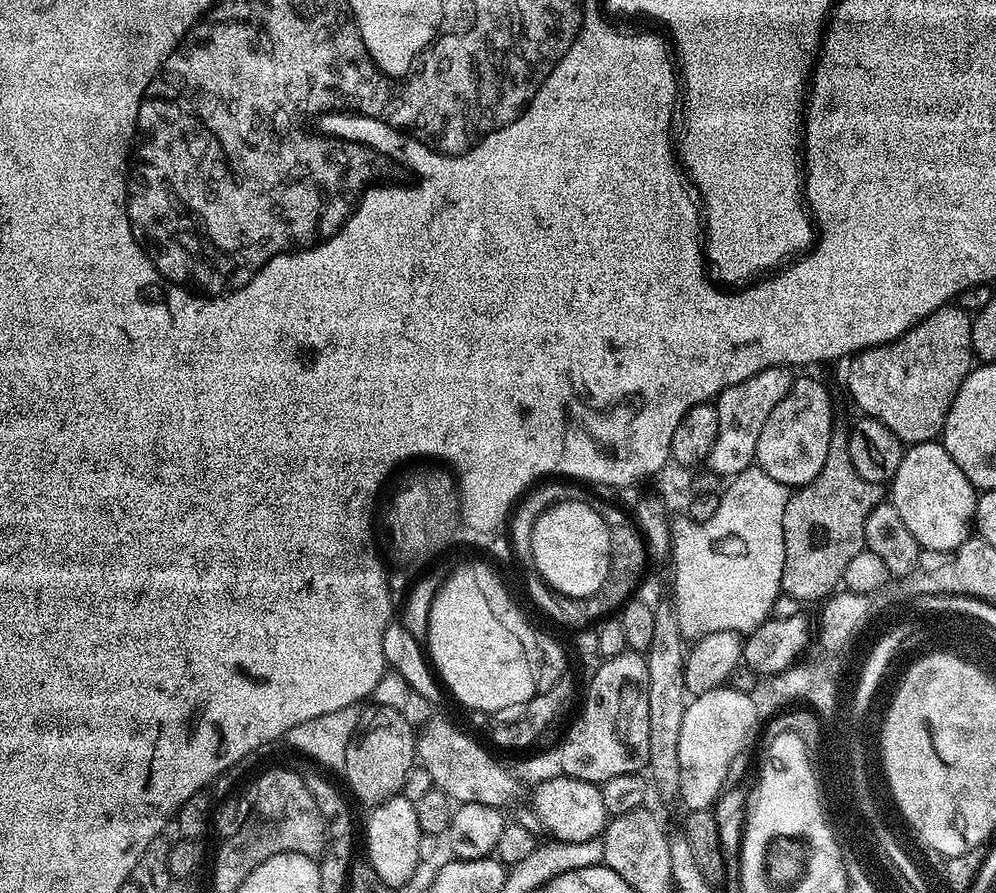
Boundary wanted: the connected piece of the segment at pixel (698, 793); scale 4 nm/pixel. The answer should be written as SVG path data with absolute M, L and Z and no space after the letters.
M727 686L711 689L700 696L692 696L687 701L685 716L682 718L682 730L679 735L678 761L681 767L681 790L679 803L685 804L688 812L709 810L724 792L730 777L728 771L736 755L745 751L744 743L748 735L757 727L752 721L752 709L756 707L753 697L747 692L739 692Z

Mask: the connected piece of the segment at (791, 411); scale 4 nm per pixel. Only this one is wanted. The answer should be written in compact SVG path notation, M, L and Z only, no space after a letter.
M797 375L790 386L790 394L774 406L770 418L762 425L755 467L766 470L770 478L789 486L810 483L818 478L818 470L822 470L826 454L830 454L835 424L836 412L832 409L832 396L827 386L812 376Z

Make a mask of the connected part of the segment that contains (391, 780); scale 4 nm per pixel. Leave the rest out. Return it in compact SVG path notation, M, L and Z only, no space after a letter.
M380 704L377 708L364 708L360 715L360 724L362 732L357 732L358 740L352 743L348 754L348 766L344 770L350 770L350 774L342 774L343 779L351 794L357 801L362 803L382 803L390 798L401 795L404 790L404 783L407 775L410 774L412 768L417 763L416 742L417 733L414 730L414 724L407 720L400 710L389 706L388 704Z

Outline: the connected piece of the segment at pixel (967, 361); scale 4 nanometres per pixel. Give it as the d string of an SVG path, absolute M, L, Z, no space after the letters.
M945 306L934 310L929 316L925 316L922 322L918 322L906 334L902 334L897 340L891 340L888 344L880 344L877 348L868 348L865 352L858 352L847 361L848 364L848 392L852 395L852 400L861 408L865 417L882 422L895 436L905 445L926 444L935 441L944 431L946 414L950 414L950 406L962 386L962 382L974 367L974 353L972 351L972 322L973 317L967 312L963 312L959 306Z

